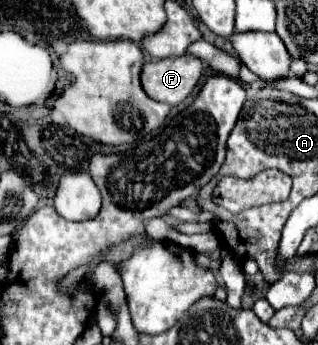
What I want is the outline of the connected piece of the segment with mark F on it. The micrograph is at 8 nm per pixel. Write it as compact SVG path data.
M194 55L150 61L142 67L140 83L146 95L166 105L180 105L198 83L204 65Z

